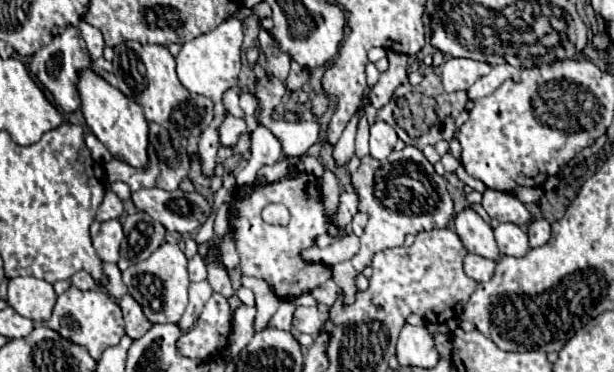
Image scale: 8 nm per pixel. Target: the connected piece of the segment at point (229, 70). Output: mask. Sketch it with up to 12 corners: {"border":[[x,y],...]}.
{"border":[[235,17],[187,41],[177,75],[221,109],[237,85],[243,25]]}

